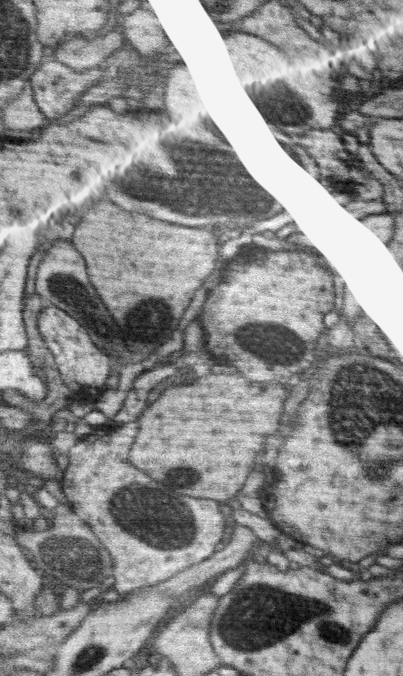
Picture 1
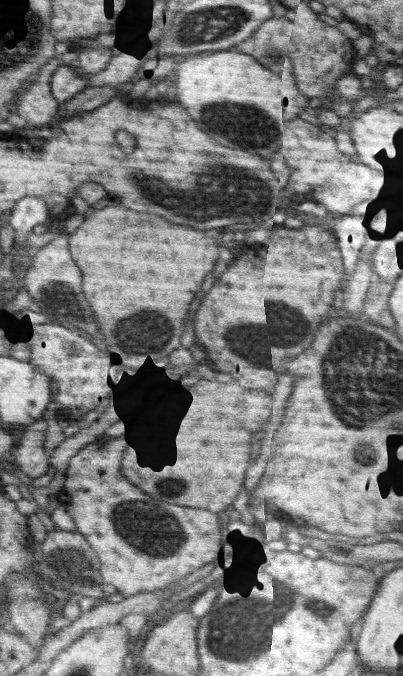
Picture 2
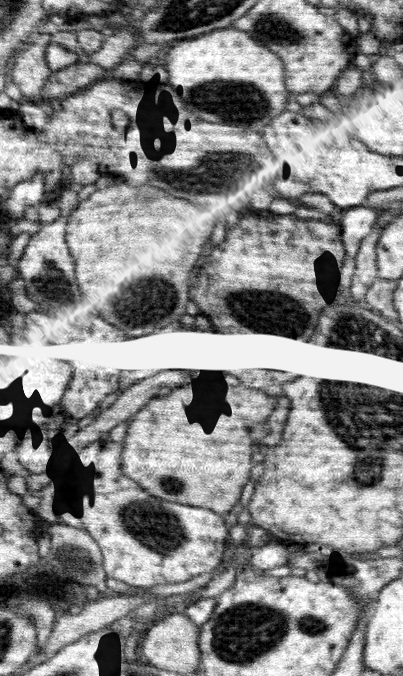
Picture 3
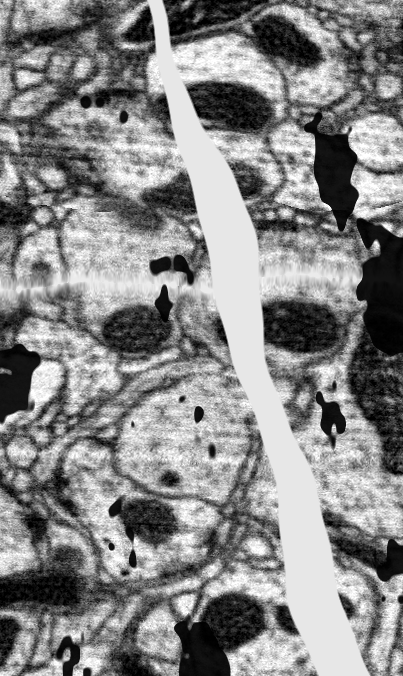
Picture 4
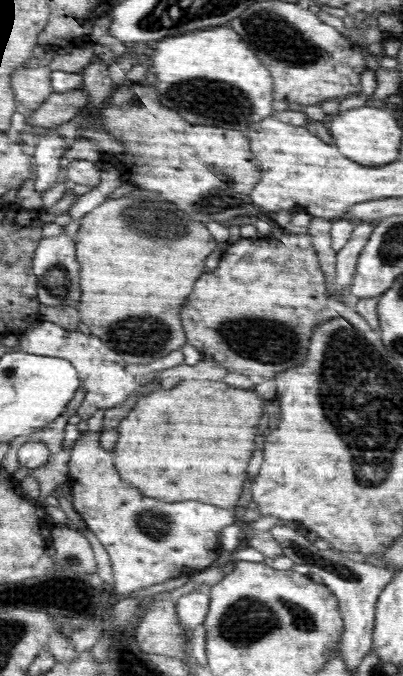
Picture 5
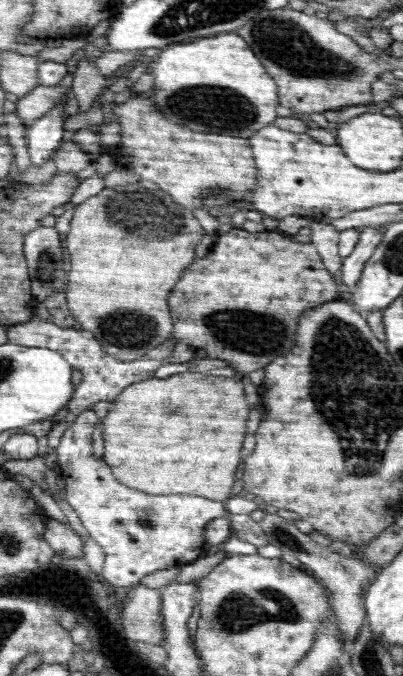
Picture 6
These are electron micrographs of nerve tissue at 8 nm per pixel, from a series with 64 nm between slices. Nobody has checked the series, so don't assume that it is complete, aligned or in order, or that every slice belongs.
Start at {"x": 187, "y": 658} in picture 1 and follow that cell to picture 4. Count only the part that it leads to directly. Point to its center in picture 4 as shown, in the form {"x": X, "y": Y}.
{"x": 160, "y": 634}

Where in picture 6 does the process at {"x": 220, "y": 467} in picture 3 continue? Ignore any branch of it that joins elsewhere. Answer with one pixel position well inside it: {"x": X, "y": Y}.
{"x": 184, "y": 435}

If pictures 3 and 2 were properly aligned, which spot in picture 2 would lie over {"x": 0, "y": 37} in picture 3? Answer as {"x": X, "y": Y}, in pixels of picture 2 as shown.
{"x": 3, "y": 68}

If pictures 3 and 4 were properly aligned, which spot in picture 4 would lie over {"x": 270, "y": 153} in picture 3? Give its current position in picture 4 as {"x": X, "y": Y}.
{"x": 279, "y": 158}

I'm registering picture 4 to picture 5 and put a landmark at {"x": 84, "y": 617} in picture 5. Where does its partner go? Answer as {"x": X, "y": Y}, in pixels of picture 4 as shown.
{"x": 80, "y": 613}

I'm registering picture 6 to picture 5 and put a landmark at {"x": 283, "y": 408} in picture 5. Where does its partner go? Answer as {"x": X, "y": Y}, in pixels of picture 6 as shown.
{"x": 275, "y": 400}

